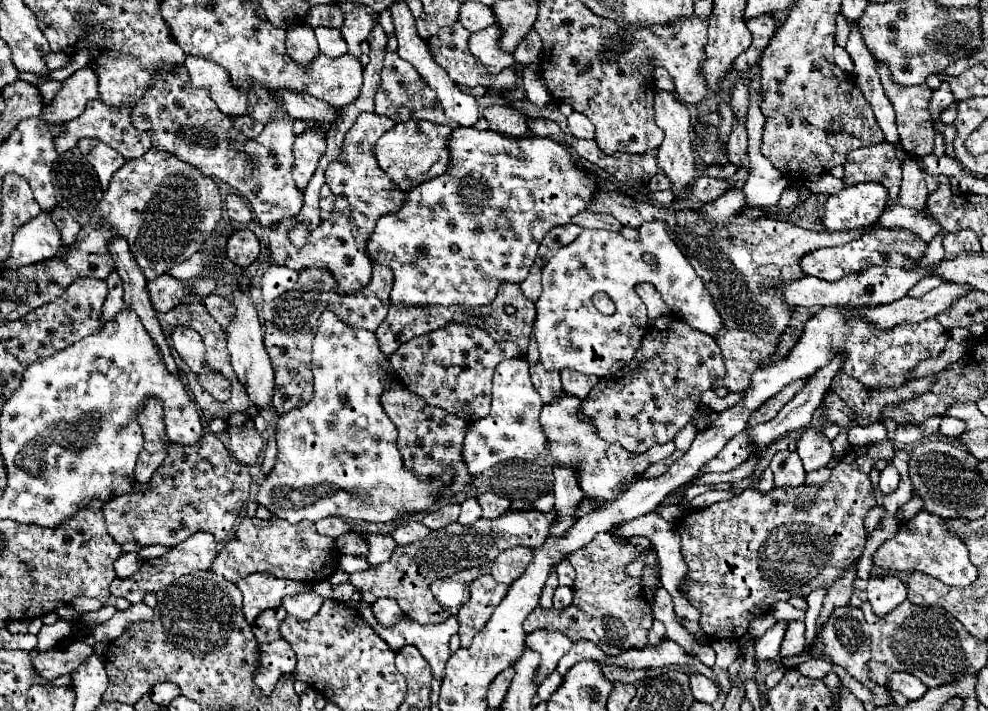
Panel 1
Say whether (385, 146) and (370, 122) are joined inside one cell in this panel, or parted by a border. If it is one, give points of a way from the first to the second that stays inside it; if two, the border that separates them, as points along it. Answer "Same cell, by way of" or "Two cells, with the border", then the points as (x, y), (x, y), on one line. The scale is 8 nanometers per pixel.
Two cells, with the border (396, 123), (375, 142), (373, 154), (381, 170), (393, 182), (394, 187), (399, 188), (404, 193)

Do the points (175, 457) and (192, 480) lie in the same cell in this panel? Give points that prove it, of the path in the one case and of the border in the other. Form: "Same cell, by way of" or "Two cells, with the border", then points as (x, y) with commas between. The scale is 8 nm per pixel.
Same cell, by way of (182, 466)

